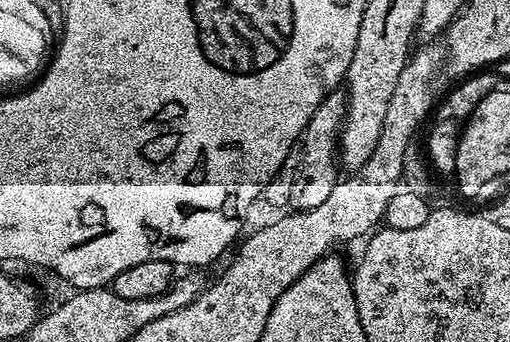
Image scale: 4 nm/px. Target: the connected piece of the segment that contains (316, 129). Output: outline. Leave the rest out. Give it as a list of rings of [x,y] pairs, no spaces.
[[[330,92],[325,95],[321,105],[311,116],[311,120],[307,124],[305,133],[300,139],[300,146],[303,148],[303,164],[299,176],[295,180],[295,188],[291,191],[291,200],[289,206],[294,211],[310,210],[311,208],[319,208],[319,204],[323,204],[323,200],[327,200],[327,196],[331,196],[331,192],[337,186],[339,181],[339,135],[341,132],[341,119],[345,116],[345,104],[347,98],[344,93]]]

